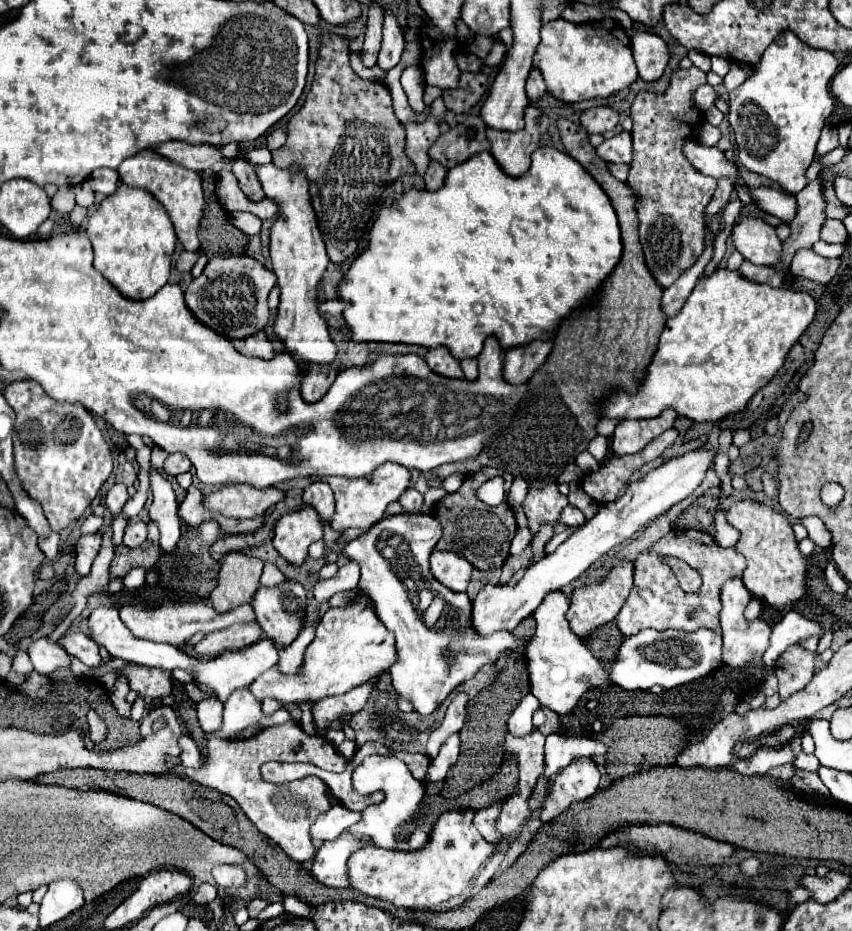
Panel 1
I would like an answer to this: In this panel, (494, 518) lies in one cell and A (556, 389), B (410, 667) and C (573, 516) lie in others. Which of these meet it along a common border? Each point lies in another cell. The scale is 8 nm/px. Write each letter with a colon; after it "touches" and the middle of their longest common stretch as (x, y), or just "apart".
A: touches (491, 467)
B: touches (442, 528)
C: apart

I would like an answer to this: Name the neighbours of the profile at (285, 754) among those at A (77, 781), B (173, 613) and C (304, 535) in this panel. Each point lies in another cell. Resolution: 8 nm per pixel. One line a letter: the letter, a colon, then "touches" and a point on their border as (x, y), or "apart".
A: touches (243, 813)
B: apart
C: apart

